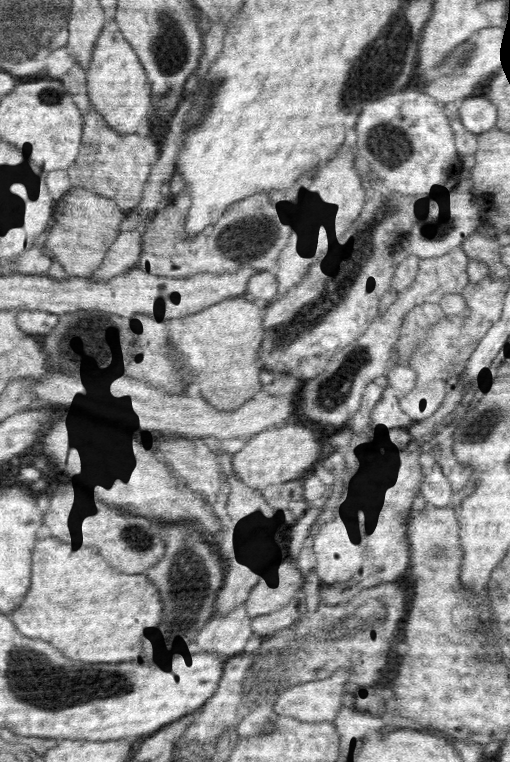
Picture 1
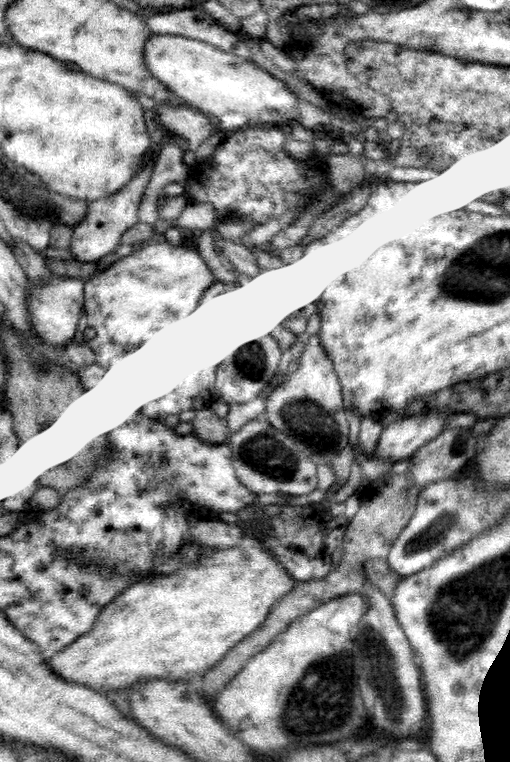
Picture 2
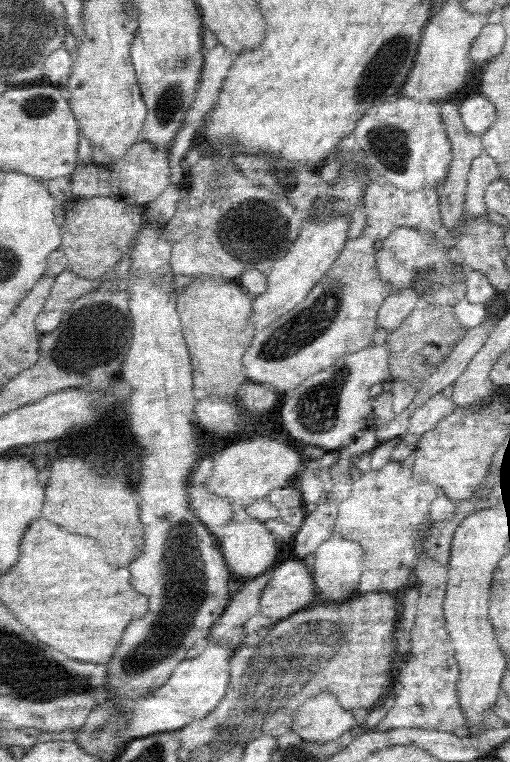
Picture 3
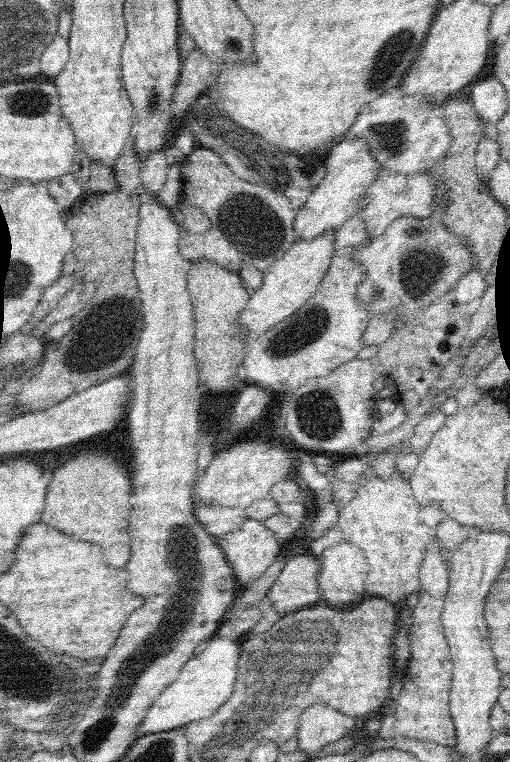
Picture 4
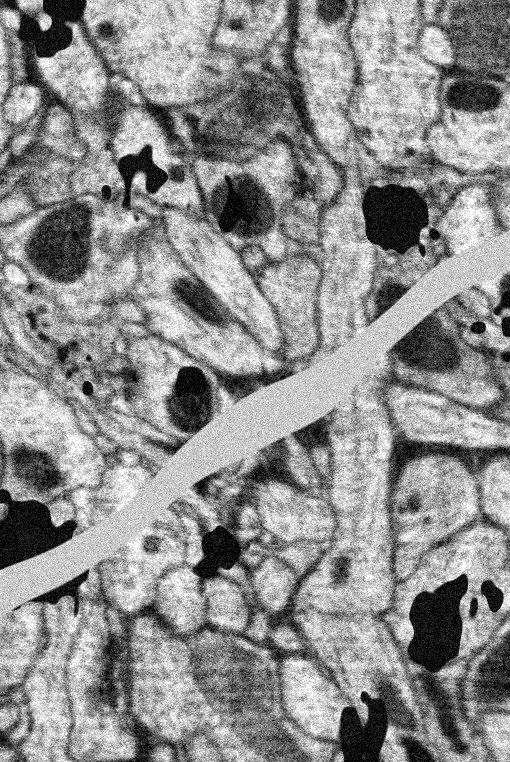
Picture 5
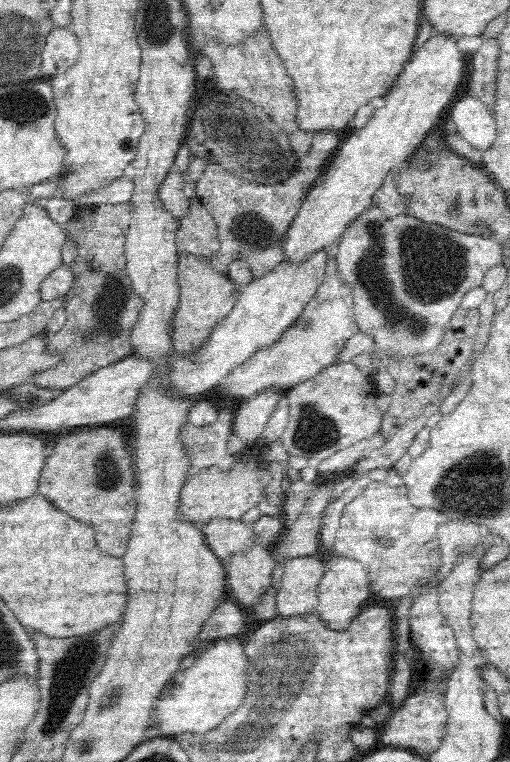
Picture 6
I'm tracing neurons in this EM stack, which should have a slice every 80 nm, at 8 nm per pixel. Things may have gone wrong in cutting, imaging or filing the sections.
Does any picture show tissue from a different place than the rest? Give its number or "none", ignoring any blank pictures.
2

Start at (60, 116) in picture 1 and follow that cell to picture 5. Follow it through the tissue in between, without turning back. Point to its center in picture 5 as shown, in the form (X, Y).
(487, 125)

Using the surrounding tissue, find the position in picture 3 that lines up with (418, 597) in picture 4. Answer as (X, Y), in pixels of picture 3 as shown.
(417, 588)

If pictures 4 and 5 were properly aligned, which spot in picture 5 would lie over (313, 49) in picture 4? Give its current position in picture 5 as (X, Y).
(175, 20)

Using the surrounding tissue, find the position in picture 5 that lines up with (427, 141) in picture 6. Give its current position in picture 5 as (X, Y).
(70, 122)

